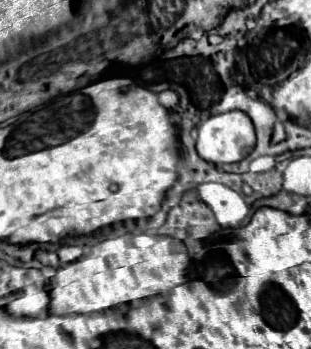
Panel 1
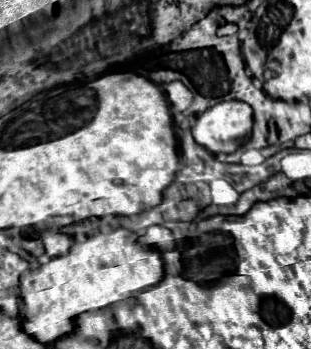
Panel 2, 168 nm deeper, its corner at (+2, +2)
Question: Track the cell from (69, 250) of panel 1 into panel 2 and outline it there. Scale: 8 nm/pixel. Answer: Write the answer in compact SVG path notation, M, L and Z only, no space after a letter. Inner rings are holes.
M49 232L41 240L45 246L45 254L51 258L65 256L69 252L69 246L71 246L71 238L67 234L61 234L61 232Z

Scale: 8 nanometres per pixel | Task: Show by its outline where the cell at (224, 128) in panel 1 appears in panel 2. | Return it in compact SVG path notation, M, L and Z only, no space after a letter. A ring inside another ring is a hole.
M241 100L219 102L197 116L193 138L209 152L235 152L251 134L253 110Z

